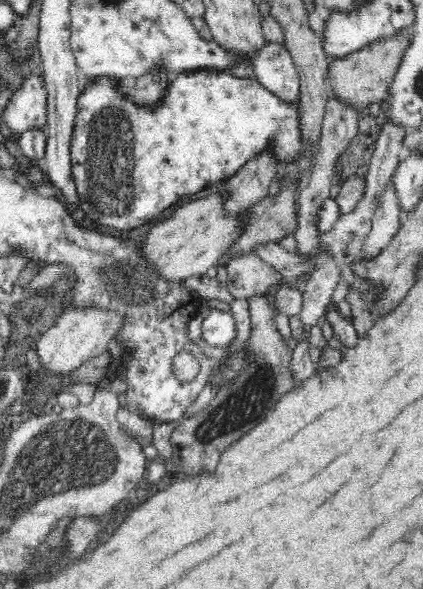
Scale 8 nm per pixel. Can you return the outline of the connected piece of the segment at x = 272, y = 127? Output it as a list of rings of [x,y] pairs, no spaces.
[[[217,69],[185,71],[181,75],[175,76],[164,104],[156,111],[137,110],[137,107],[125,103],[121,96],[115,93],[113,80],[110,80],[109,77],[98,77],[98,82],[87,86],[83,94],[79,96],[72,135],[70,151],[72,171],[75,183],[77,183],[79,199],[81,199],[81,209],[87,215],[87,219],[89,218],[101,226],[107,226],[107,228],[115,228],[115,230],[131,230],[131,228],[137,228],[137,226],[141,226],[141,224],[145,224],[149,220],[152,222],[155,216],[159,216],[161,212],[165,212],[171,206],[175,206],[177,198],[181,202],[185,196],[193,196],[195,192],[199,194],[199,192],[207,190],[211,184],[231,178],[241,167],[264,153],[270,156],[277,166],[298,163],[305,156],[306,151],[306,137],[303,127],[301,127],[301,121],[302,105],[300,100],[293,100],[293,102],[284,100],[279,95],[270,93],[267,88],[264,88],[253,78],[229,75],[228,73],[217,71]]]

